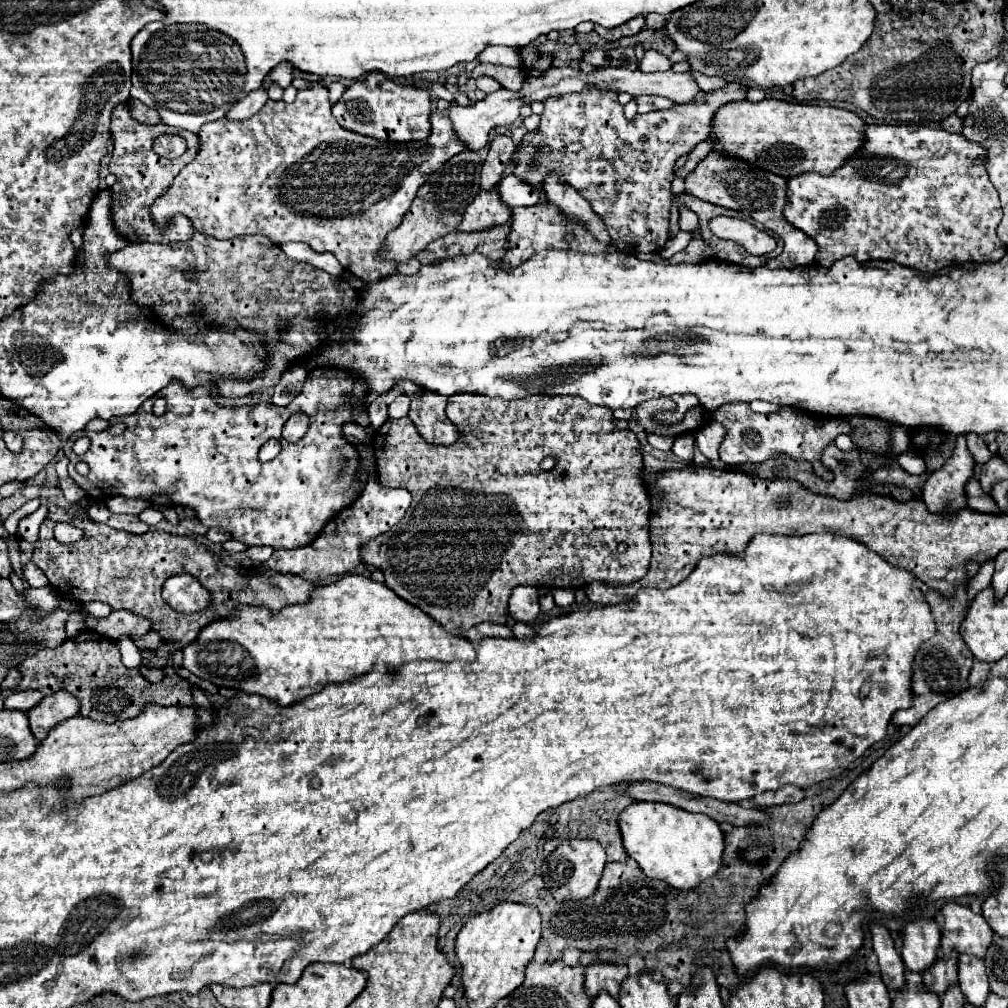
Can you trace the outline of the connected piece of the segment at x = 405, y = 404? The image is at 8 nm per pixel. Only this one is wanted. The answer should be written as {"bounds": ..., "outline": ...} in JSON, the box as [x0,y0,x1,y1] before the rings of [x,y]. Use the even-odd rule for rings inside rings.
{"bounds":[389,395,411,419],"outline":[[[399,395],[391,405],[389,405],[389,417],[393,419],[401,419],[401,417],[407,417],[407,411],[409,411],[409,403],[411,399],[407,395]]]}

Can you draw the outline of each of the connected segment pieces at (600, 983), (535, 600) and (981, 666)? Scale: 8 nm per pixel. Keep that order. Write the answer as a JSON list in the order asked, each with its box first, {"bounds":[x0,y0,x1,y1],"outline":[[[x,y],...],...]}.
[{"bounds":[585,963,629,999],"outline":[[[591,963],[585,969],[585,989],[593,999],[599,991],[609,991],[611,997],[619,997],[619,987],[623,979],[629,975],[625,963]]]},{"bounds":[509,587,541,623],"outline":[[[515,587],[509,599],[509,613],[515,621],[533,623],[541,613],[539,591],[535,587]]]},{"bounds":[969,661,991,685],"outline":[[[975,661],[973,669],[971,669],[971,675],[969,675],[969,683],[979,685],[981,681],[985,681],[987,675],[989,675],[989,669],[991,669],[991,665],[987,665],[983,661]]]}]

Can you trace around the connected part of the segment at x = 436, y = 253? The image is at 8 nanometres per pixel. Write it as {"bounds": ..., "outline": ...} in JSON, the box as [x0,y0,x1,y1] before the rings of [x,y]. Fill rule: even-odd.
{"bounds":[415,223,511,265],"outline":[[[505,223],[499,227],[491,227],[487,231],[469,231],[469,233],[453,231],[427,245],[421,251],[421,255],[415,255],[415,259],[423,265],[469,253],[481,253],[489,259],[503,259],[503,253],[507,253],[509,229],[511,225]]]}

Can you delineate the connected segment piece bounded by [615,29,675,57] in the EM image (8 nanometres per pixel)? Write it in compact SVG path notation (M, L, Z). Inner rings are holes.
M643 29L643 31L637 33L635 37L619 39L619 41L615 43L615 47L621 47L621 45L635 47L637 43L643 43L645 49L655 49L655 51L667 55L667 57L675 51L675 43L671 43L671 39L667 39L663 31L655 31L655 29Z

